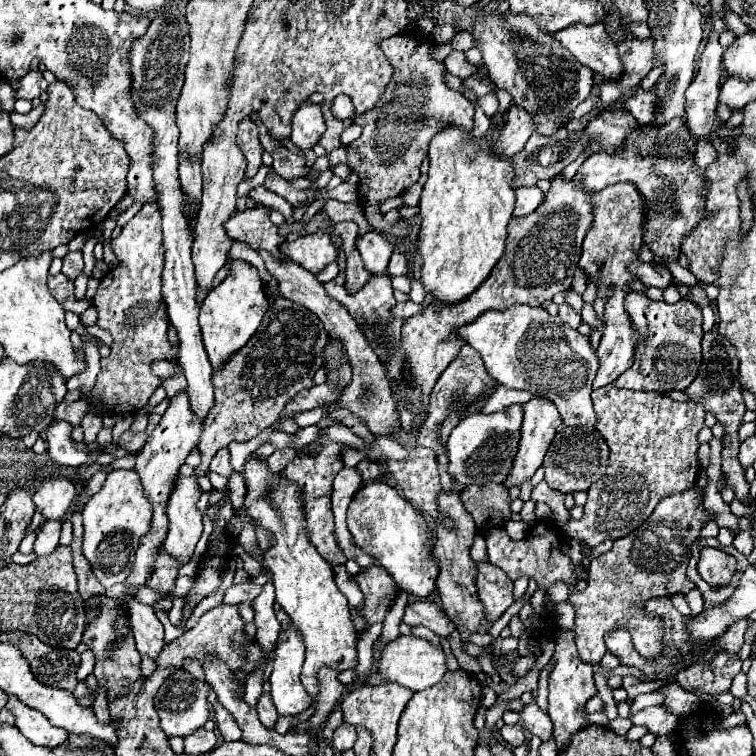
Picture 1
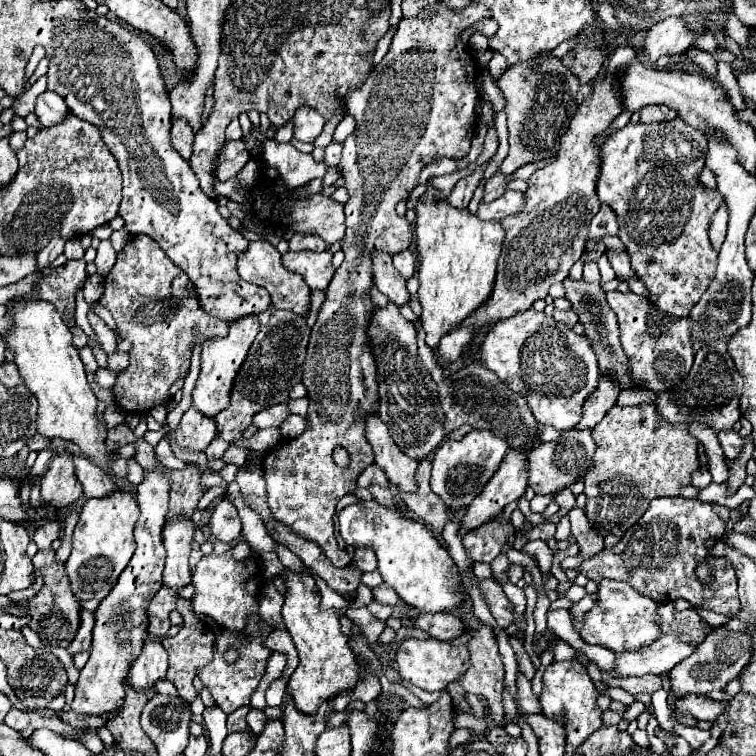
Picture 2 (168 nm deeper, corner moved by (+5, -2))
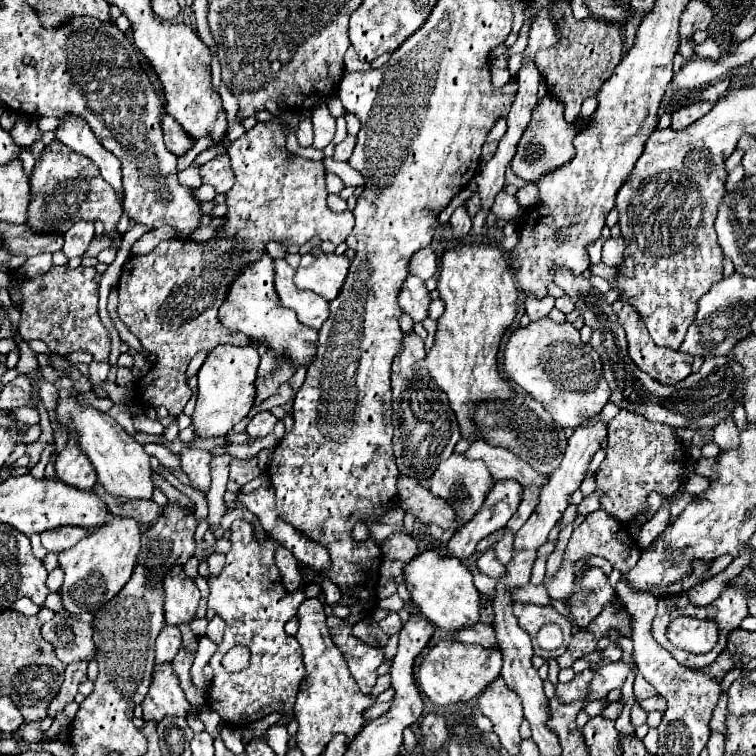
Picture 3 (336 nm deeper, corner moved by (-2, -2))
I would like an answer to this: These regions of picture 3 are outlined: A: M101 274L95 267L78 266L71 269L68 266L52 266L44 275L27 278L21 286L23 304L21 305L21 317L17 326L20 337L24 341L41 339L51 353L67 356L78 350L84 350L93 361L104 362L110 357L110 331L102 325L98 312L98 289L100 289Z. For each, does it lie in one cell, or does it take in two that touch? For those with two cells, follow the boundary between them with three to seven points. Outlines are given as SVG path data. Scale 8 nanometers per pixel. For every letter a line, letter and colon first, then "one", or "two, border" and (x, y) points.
A: one

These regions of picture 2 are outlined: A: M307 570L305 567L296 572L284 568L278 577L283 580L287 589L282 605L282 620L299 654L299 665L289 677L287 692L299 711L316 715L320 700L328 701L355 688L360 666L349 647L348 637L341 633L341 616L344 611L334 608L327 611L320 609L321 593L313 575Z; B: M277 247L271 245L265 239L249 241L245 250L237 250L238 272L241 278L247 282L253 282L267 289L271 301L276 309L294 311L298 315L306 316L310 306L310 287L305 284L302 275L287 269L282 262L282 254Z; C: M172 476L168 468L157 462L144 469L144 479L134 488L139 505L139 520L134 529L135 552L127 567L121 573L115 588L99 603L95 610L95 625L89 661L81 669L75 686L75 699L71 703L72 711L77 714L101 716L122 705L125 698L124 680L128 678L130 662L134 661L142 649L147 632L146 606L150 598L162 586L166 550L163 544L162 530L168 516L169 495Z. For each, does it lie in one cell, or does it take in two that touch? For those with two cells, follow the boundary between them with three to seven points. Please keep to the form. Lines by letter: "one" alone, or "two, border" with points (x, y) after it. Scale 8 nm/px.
A: one
B: one
C: one

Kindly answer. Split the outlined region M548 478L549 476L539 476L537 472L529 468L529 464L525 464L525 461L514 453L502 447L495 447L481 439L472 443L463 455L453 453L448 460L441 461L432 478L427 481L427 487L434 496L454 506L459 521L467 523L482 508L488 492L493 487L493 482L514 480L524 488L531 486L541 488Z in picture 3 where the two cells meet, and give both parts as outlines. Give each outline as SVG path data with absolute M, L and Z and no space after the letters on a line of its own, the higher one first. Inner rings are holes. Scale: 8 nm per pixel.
M483 439L472 443L463 455L467 459L484 461L493 482L514 480L524 488L531 486L541 488L549 478L549 476L539 476L537 472L529 468L529 464L525 464L525 461L514 453L502 447L495 447Z
M453 453L448 460L441 461L432 478L427 481L427 487L434 496L454 506L459 521L467 523L482 508L488 492L493 487L493 480L484 461L467 459L462 454Z

